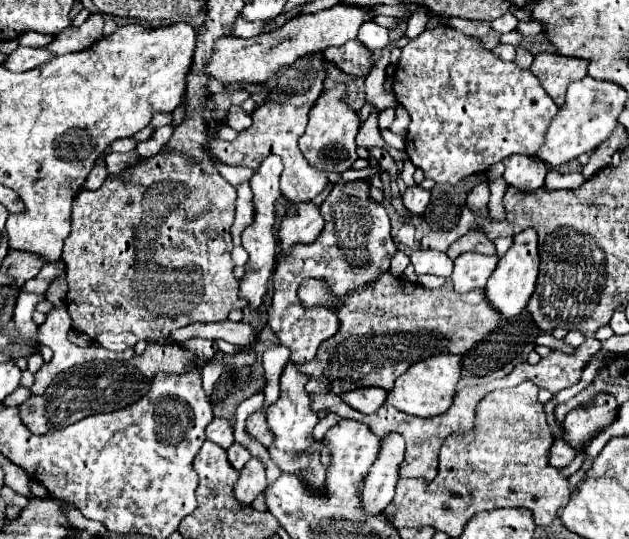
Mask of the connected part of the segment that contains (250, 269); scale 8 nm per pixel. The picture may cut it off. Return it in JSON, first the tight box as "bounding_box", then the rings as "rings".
{"bounding_box":[241,155,283,309],"rings":[[[269,155],[261,167],[255,171],[255,175],[251,177],[251,189],[253,189],[253,205],[255,205],[255,221],[249,225],[249,229],[243,231],[243,247],[249,253],[249,261],[245,265],[245,277],[241,279],[241,297],[249,301],[251,309],[257,309],[263,301],[263,295],[267,291],[267,283],[269,277],[273,273],[275,267],[275,235],[273,235],[273,227],[275,227],[275,203],[277,199],[281,199],[281,185],[279,185],[279,177],[283,173],[283,163],[277,155]]]}

